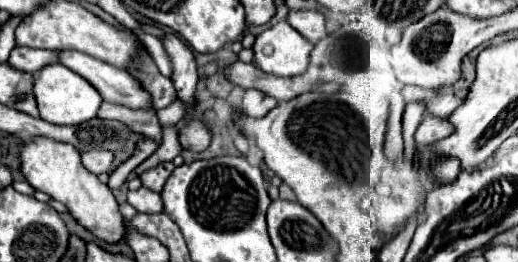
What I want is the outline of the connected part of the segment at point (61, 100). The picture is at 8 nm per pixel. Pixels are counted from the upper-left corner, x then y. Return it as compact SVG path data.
M52 63L34 73L34 97L38 103L40 119L56 125L80 125L96 117L102 97L100 93L78 73L66 69L60 63Z

